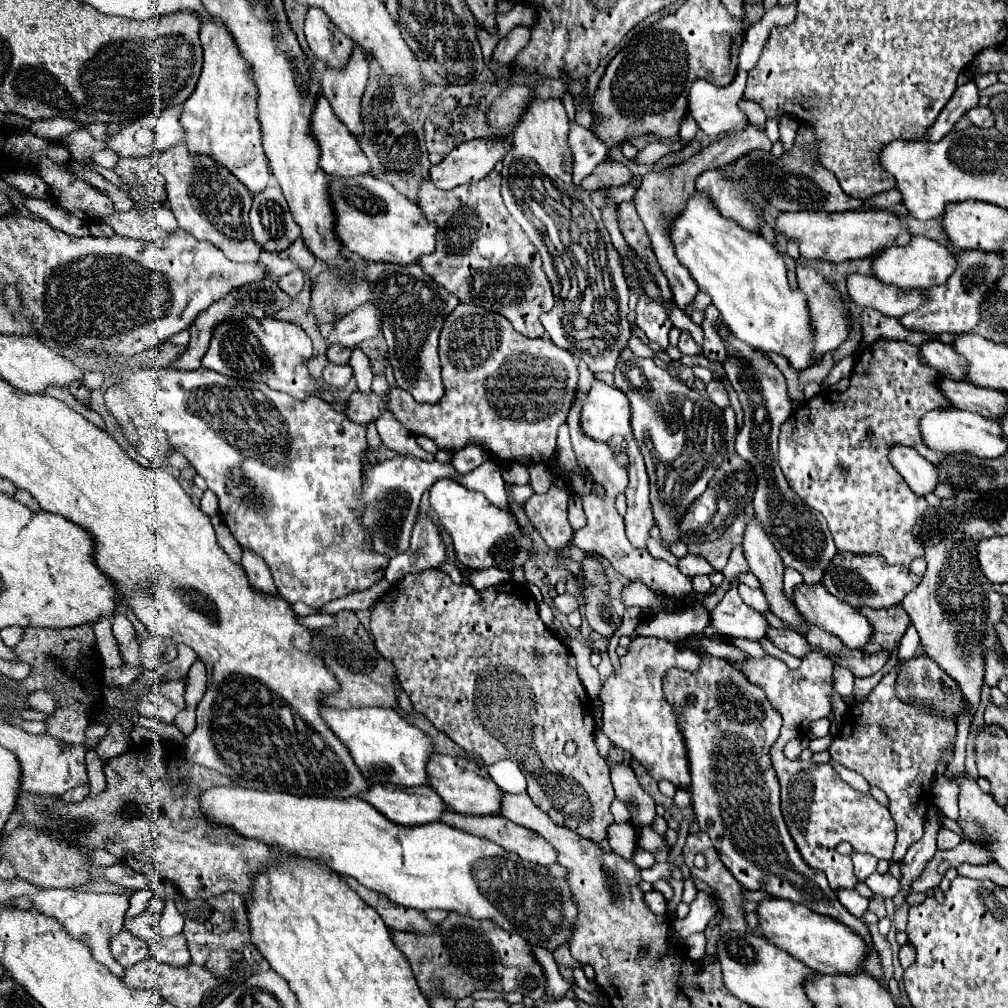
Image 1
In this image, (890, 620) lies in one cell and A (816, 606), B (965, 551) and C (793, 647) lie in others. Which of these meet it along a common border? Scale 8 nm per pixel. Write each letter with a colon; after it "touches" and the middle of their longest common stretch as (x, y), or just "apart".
A: touches (871, 625)
B: touches (906, 612)
C: apart

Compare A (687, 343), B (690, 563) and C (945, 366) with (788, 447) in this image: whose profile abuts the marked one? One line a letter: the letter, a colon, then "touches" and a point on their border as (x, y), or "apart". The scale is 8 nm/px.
A: apart
B: apart
C: touches (928, 366)

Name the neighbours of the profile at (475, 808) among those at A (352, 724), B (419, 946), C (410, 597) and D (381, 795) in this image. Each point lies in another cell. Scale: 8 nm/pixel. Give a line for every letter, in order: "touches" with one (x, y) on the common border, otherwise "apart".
A: touches (426, 768)
B: apart
C: touches (478, 760)
D: touches (439, 795)

